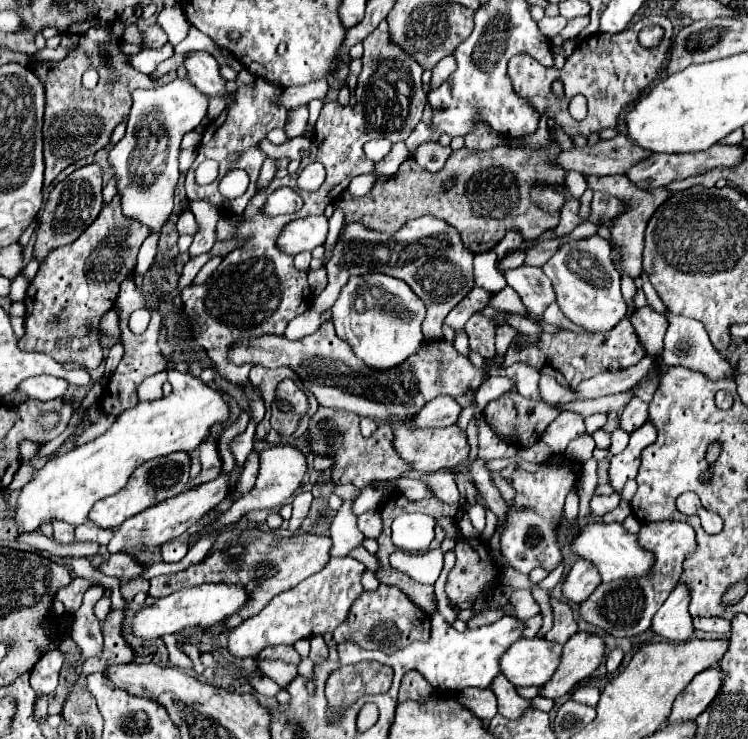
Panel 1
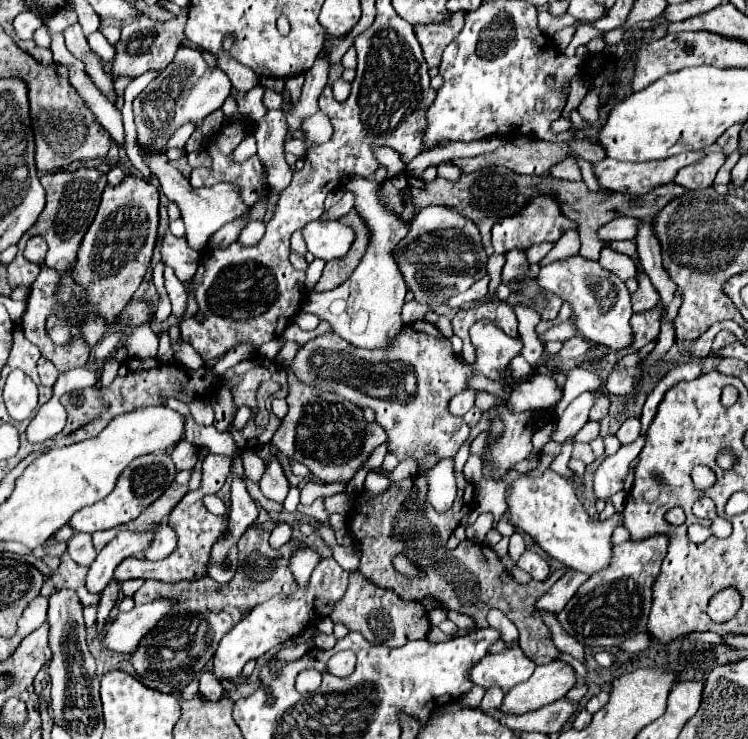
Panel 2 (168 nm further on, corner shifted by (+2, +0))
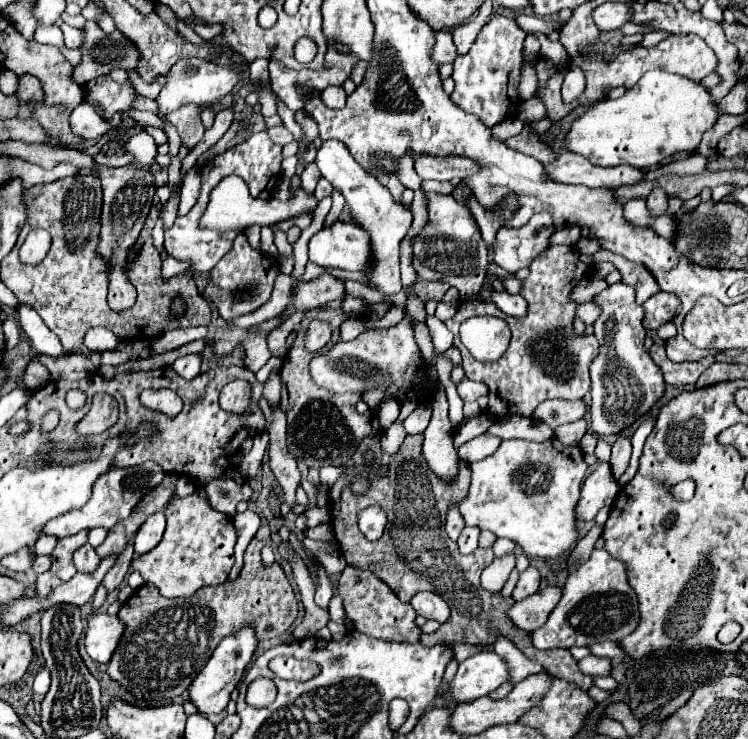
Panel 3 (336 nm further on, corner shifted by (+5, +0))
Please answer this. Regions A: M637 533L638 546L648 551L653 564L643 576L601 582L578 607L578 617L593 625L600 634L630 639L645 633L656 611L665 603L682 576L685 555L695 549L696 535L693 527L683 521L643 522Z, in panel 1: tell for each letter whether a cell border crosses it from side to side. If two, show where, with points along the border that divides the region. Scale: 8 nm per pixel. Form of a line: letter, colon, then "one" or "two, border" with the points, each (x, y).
A: one

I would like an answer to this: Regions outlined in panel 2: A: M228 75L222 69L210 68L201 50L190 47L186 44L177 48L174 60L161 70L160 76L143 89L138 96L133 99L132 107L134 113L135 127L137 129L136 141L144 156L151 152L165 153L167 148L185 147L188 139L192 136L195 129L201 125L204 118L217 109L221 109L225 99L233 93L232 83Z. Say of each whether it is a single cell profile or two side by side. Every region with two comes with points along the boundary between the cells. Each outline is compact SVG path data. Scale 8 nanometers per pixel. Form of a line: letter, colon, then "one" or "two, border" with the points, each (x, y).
A: two, border (197, 126), (190, 123), (182, 124), (167, 141), (167, 147)

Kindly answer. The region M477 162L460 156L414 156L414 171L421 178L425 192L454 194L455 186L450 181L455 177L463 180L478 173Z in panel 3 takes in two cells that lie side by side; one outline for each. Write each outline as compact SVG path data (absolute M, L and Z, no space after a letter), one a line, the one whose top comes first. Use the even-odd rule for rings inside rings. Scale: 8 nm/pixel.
M414 156L414 171L421 180L451 181L455 177L463 180L468 175L478 173L477 162L460 156Z
M422 180L422 186L425 192L454 194L455 186L450 181Z

